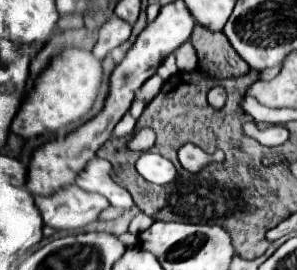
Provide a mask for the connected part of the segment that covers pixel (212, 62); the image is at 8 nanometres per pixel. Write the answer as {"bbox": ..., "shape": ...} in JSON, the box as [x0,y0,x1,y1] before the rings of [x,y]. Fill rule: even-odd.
{"bbox":[191,26,249,78],"shape":[[[195,26],[191,42],[197,50],[199,70],[211,78],[237,78],[249,72],[249,64],[231,48],[223,32],[211,32],[203,26]]]}

